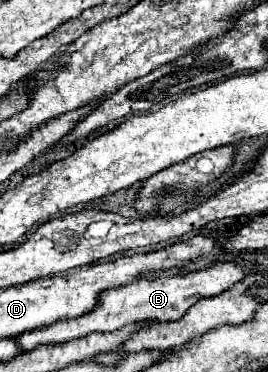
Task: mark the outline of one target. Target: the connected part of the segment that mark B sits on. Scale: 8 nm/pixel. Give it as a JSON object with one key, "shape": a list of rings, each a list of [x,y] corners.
{"shape":[[[214,263],[210,269],[204,271],[194,271],[182,277],[158,277],[158,279],[140,279],[140,281],[132,281],[114,289],[106,289],[100,293],[98,297],[98,305],[90,311],[84,313],[82,317],[76,319],[64,319],[64,321],[56,321],[52,325],[28,331],[28,333],[20,333],[16,335],[16,343],[18,347],[28,353],[32,349],[36,349],[38,345],[56,345],[56,343],[66,343],[72,339],[80,339],[86,337],[88,333],[112,333],[118,331],[126,325],[134,325],[134,323],[144,323],[144,321],[176,321],[180,319],[200,297],[214,297],[216,293],[224,293],[224,289],[230,289],[234,283],[238,283],[240,279],[244,279],[244,275],[252,271],[252,267],[246,263]]]}

